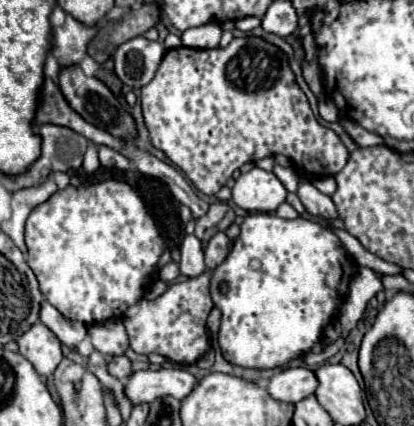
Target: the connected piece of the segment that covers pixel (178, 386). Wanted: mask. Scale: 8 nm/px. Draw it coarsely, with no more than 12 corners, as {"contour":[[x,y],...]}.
{"contour":[[183,369],[137,371],[125,393],[133,405],[185,399],[197,377]]}

